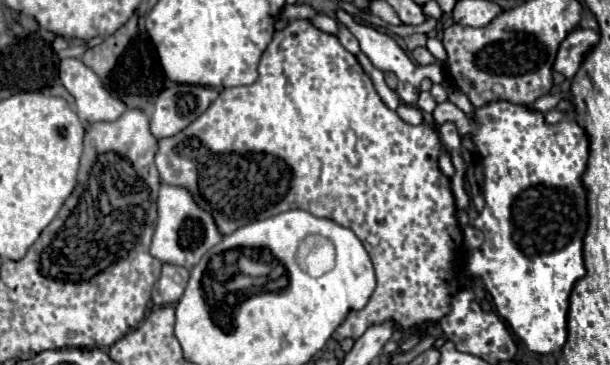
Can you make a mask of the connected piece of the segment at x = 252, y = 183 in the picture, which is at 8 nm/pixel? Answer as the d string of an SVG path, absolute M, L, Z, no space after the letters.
M294 20L290 22L284 30L274 34L274 40L270 46L264 50L264 56L260 58L258 64L258 80L250 86L236 86L236 88L224 88L220 96L210 104L210 108L198 116L190 126L186 126L182 132L176 136L158 140L158 152L156 152L156 168L160 172L162 184L172 184L172 186L182 186L186 188L196 204L204 208L214 220L220 230L220 234L232 234L236 228L242 228L248 224L248 218L260 218L260 216L274 216L292 208L306 210L318 218L330 218L350 230L362 240L366 252L372 258L374 270L376 270L376 290L370 296L370 302L366 308L350 312L344 324L332 334L338 342L344 338L360 338L366 328L372 324L380 324L386 320L394 320L396 328L418 328L426 322L436 322L450 310L450 298L458 290L458 274L460 274L460 264L456 256L464 252L462 248L462 232L456 220L456 204L454 196L450 192L450 180L440 172L438 168L438 156L440 156L440 140L434 128L420 124L420 126L410 126L406 124L394 110L390 110L380 96L376 94L372 80L364 74L362 66L358 64L356 56L352 56L344 46L338 42L336 36L320 32L314 28L308 20Z

